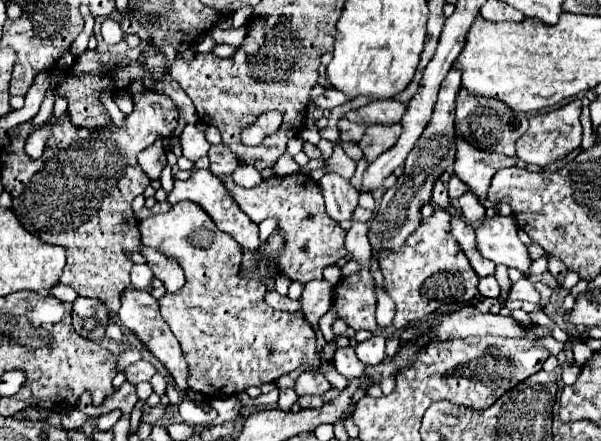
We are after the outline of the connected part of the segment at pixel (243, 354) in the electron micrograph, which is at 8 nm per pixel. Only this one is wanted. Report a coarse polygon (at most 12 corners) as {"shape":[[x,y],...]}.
{"shape":[[190,201],[142,219],[184,267],[158,303],[190,389],[230,397],[320,367],[302,311],[238,275],[242,249]]}

